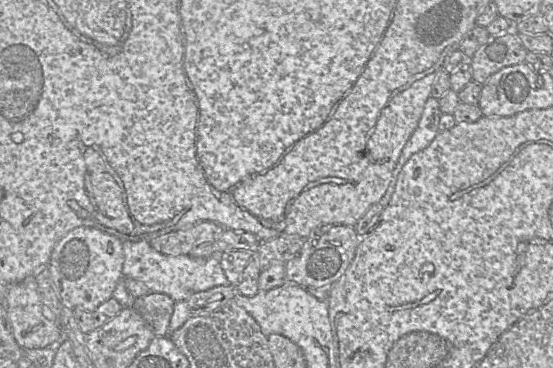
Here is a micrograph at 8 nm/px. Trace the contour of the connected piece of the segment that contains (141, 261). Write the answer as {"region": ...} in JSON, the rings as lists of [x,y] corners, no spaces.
{"region":[[[124,240],[123,278],[132,278],[144,282],[150,292],[163,293],[173,301],[186,301],[193,294],[217,286],[230,285],[218,256],[194,258],[189,254],[169,256],[156,251],[149,241]]]}

